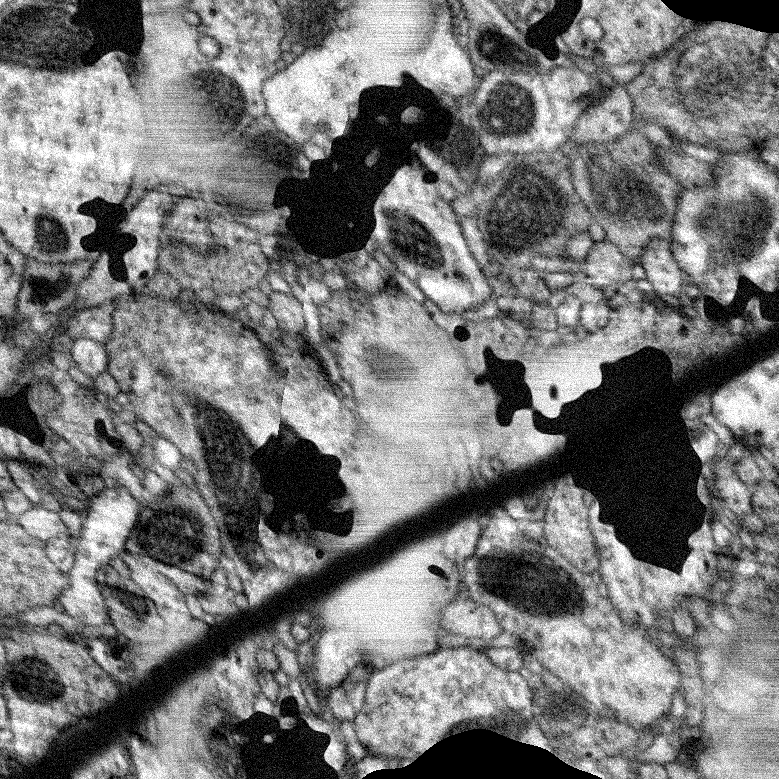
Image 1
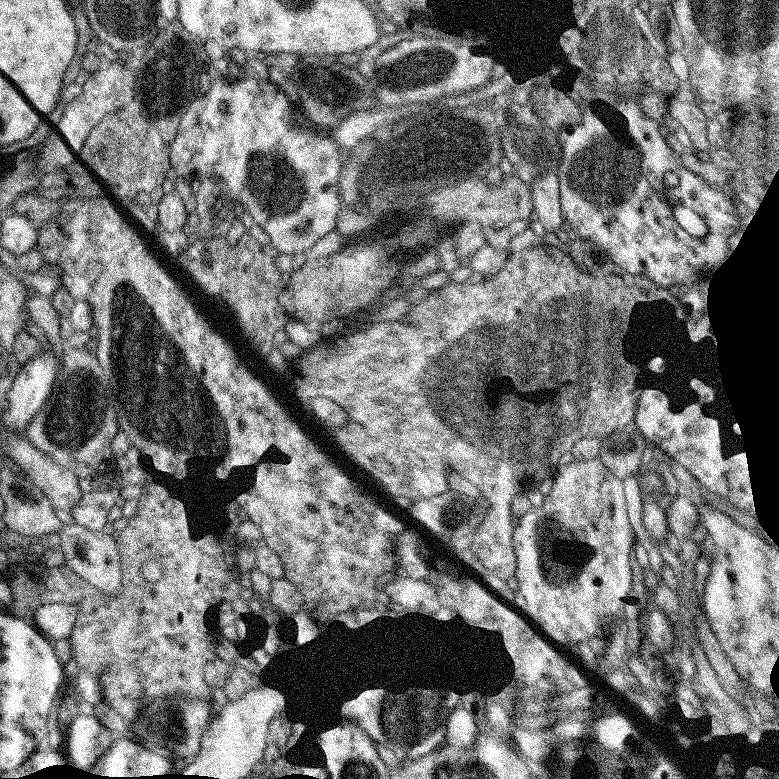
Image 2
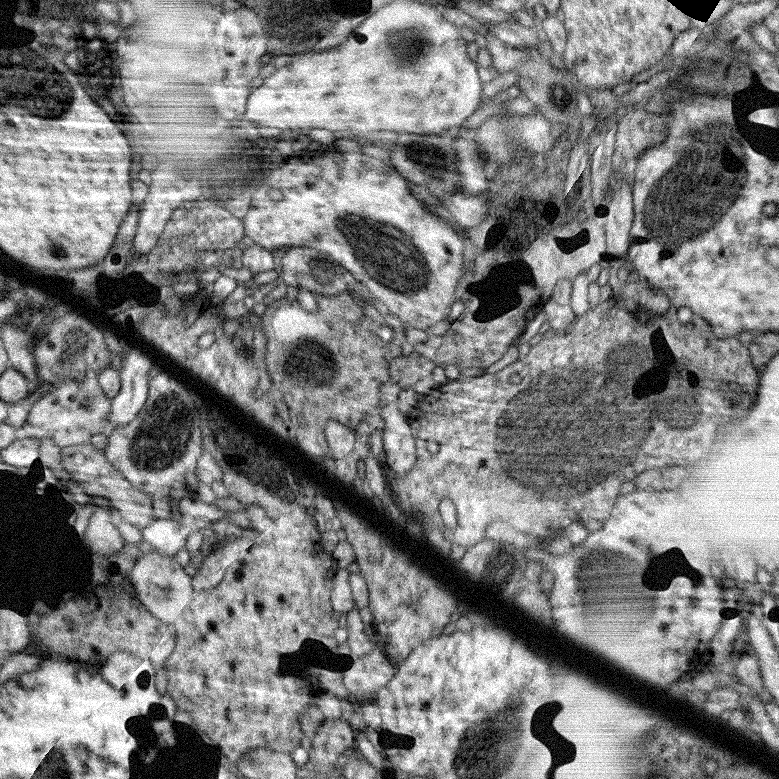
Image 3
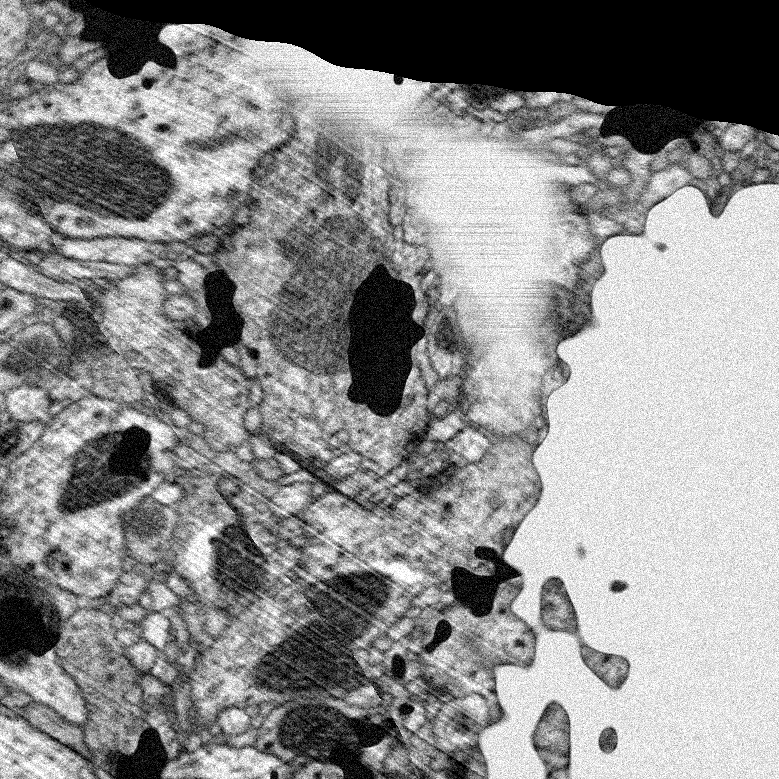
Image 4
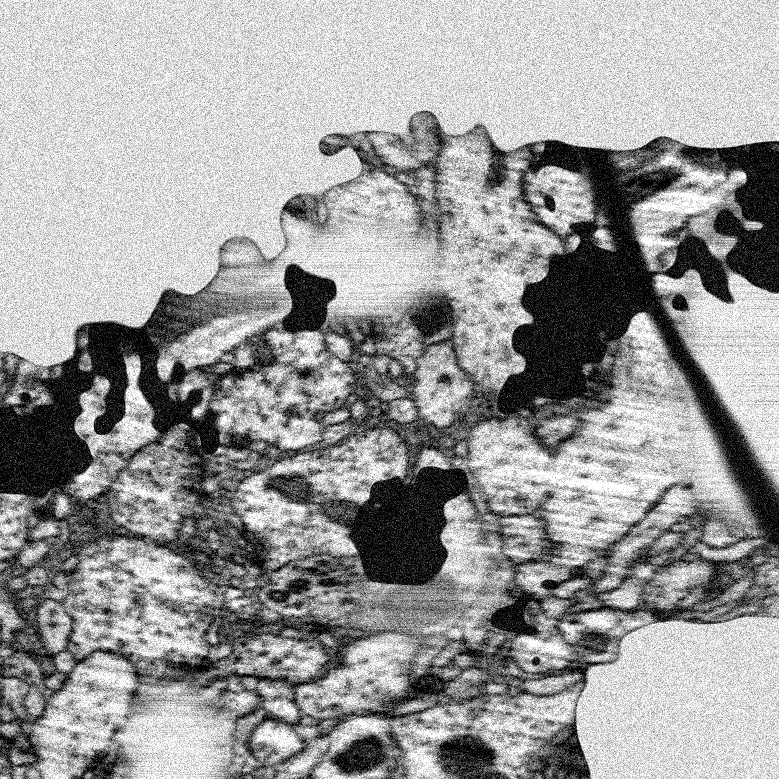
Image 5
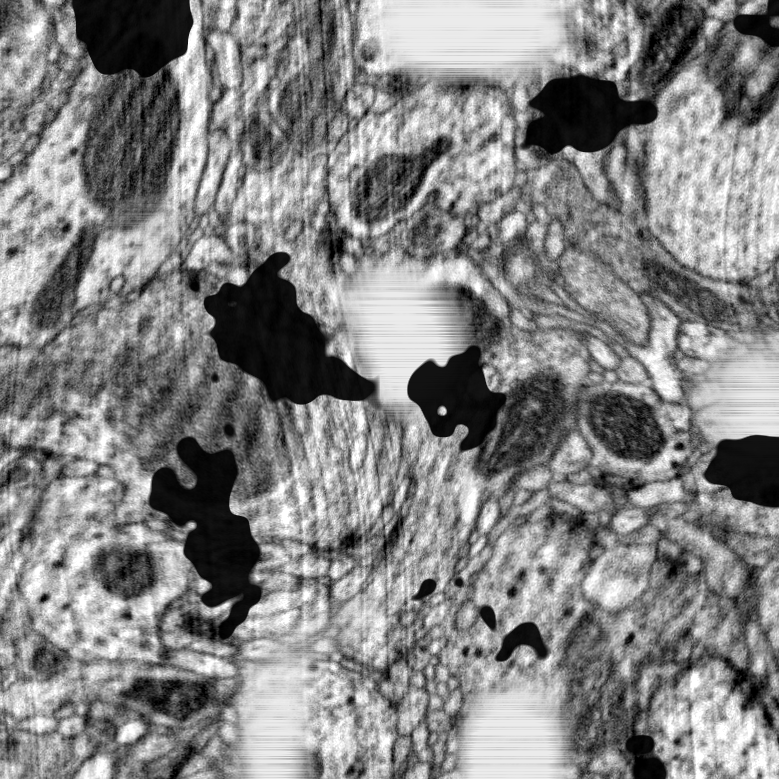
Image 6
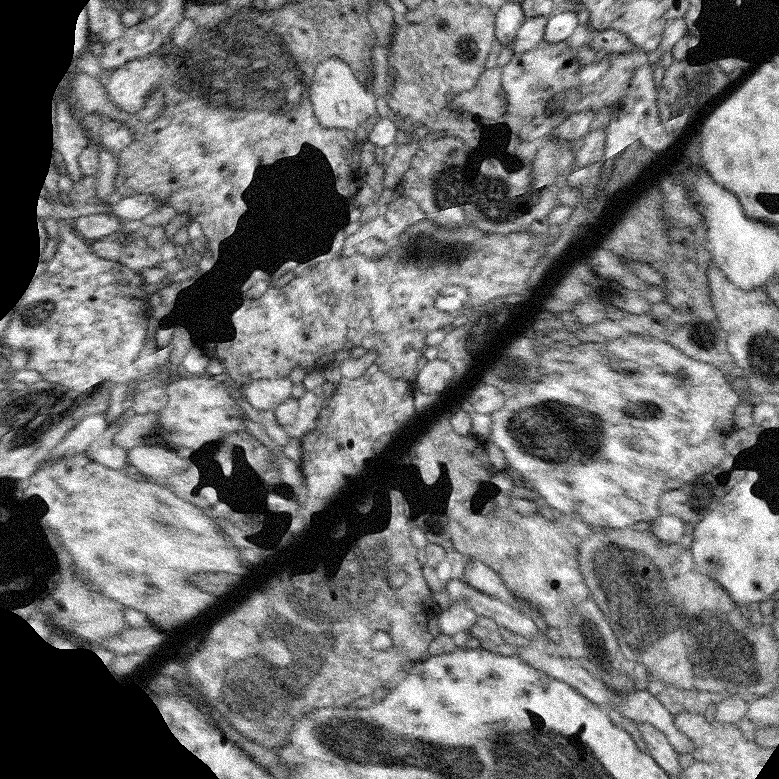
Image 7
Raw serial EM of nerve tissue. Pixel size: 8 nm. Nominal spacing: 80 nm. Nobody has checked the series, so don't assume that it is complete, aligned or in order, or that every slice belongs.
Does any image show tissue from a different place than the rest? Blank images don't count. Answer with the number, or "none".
5

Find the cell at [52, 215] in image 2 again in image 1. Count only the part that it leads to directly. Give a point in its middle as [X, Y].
[94, 324]

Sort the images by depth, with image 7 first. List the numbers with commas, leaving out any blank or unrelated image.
7, 6, 4, 3, 2, 1

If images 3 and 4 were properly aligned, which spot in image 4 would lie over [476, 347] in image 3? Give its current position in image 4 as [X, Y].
[222, 398]

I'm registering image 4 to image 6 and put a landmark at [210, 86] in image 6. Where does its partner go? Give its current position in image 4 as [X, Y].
[27, 257]

